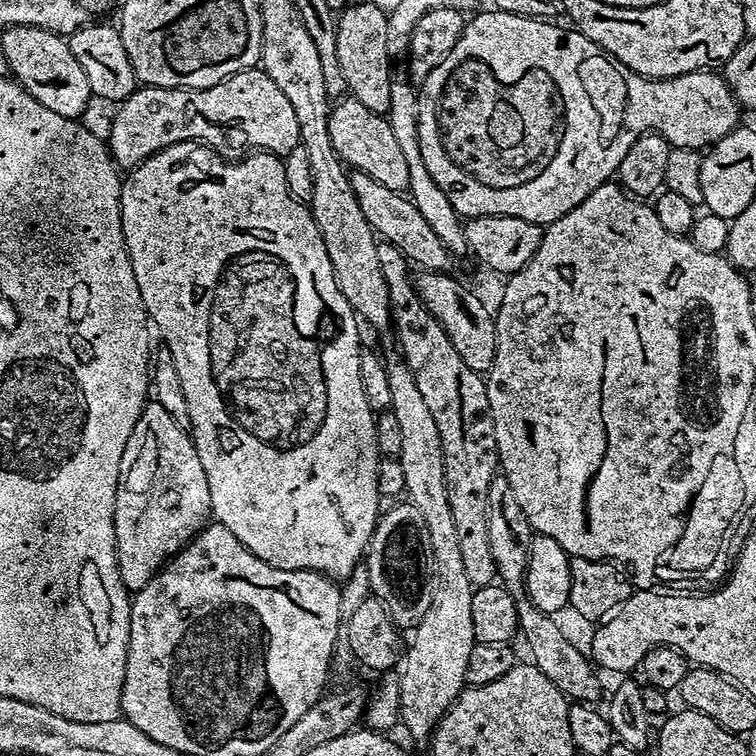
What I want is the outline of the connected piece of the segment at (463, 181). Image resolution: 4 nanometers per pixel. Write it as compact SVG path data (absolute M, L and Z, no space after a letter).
M447 52L429 72L423 73L421 80L424 81L418 84L418 146L422 150L422 162L426 162L430 178L438 182L442 194L450 198L450 206L454 206L461 218L464 218L464 208L472 208L472 217L500 216L500 208L492 204L500 188L492 188L492 184L480 184L480 180L476 180L476 176L472 176L472 172L468 172L468 168L464 168L464 164L460 164L460 160L448 152L448 140L444 140L444 96L448 96L448 88L452 88L452 80L456 80L456 76L452 76L452 68L444 68L448 60L452 60L452 56Z

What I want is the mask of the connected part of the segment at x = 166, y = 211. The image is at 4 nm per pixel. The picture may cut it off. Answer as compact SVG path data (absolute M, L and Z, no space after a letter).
M187 140L187 141L186 141L186 142L178 142L178 143L177 143L177 144L171 144L171 145L170 145L170 146L169 146L169 147L168 147L168 148L163 148L163 150L161 150L161 151L160 151L160 152L156 152L156 153L154 153L154 155L152 155L152 156L151 156L151 157L150 157L150 158L146 158L146 159L145 159L145 160L143 160L143 162L141 162L141 164L140 164L140 165L138 165L138 167L137 167L137 168L133 168L133 169L131 169L131 171L129 171L129 172L128 172L128 173L127 173L127 176L126 176L126 179L125 179L125 180L124 180L124 181L123 181L123 183L121 183L121 185L120 185L120 217L121 217L121 218L122 218L122 234L123 234L123 235L124 235L124 241L125 241L125 242L126 242L126 246L127 246L127 247L128 247L128 257L129 257L129 258L130 258L130 262L131 262L131 263L132 263L132 269L133 269L133 270L134 270L134 278L135 278L135 279L136 279L136 281L137 281L137 282L138 282L138 290L139 290L139 291L140 291L140 293L141 293L141 294L142 294L142 302L143 302L143 303L144 303L144 308L145 308L145 310L147 310L147 312L148 312L148 318L149 318L149 321L151 321L151 323L152 323L152 324L153 324L153 325L154 325L154 328L155 328L155 331L156 331L156 328L157 328L157 330L158 330L158 331L160 331L160 336L161 336L161 338L162 338L162 339L164 339L164 340L161 340L161 341L162 341L162 344L163 344L163 347L166 347L166 348L168 348L168 349L169 349L169 350L170 350L170 354L171 354L171 355L172 355L172 357L173 357L173 358L174 358L174 366L175 366L175 367L176 367L176 368L177 368L177 370L178 370L178 379L180 379L180 381L182 381L182 394L183 394L183 395L184 395L184 397L185 397L185 398L186 398L186 406L187 406L187 408L189 408L189 409L190 409L190 422L191 422L191 423L192 423L192 426L191 426L191 429L190 429L190 435L191 435L191 437L192 437L192 444L193 444L193 446L195 446L195 448L196 448L196 449L197 449L197 450L198 450L198 458L202 458L202 470L206 470L206 478L207 478L207 479L208 479L208 485L209 485L209 486L210 486L210 502L211 502L211 503L212 503L212 516L213 516L213 517L215 517L215 519L216 519L216 520L217 520L217 521L219 521L219 523L221 523L221 524L224 524L224 525L225 525L225 526L226 526L226 530L230 530L230 534L234 534L234 538L238 538L238 542L242 542L242 546L246 546L246 547L247 547L247 548L249 548L249 550L251 550L251 551L252 551L252 553L254 553L254 555L255 555L255 556L257 556L257 557L258 557L258 558L262 558L262 562L266 562L266 563L267 563L267 564L269 564L269 565L270 565L270 566L274 566L274 567L275 567L275 568L281 568L281 569L282 569L282 570L306 570L306 571L307 571L307 572L321 572L321 574L322 574L322 575L324 575L324 576L326 576L326 577L329 577L329 578L331 578L331 579L332 579L332 580L333 580L333 581L336 581L336 582L341 582L341 581L340 581L340 580L344 580L344 579L346 579L346 578L347 578L347 576L348 576L348 575L350 575L350 574L351 574L351 572L352 572L352 571L354 571L354 570L355 570L355 568L356 568L356 563L358 563L358 562L359 562L359 560L360 560L360 563L361 563L361 561L363 561L363 560L364 560L364 559L365 559L365 556L366 556L366 553L367 553L367 551L368 551L368 544L369 544L369 542L371 542L371 540L372 540L372 532L373 532L373 530L375 530L375 529L376 529L376 522L377 522L377 519L378 519L378 517L379 517L379 516L380 516L380 515L381 515L381 512L382 512L382 507L381 507L381 508L380 508L380 503L382 503L382 497L381 497L381 494L380 494L380 491L379 491L379 490L378 490L378 478L377 478L377 477L376 477L376 469L377 469L377 467L378 467L378 449L377 449L377 447L376 447L376 422L375 422L375 419L374 419L374 409L372 409L372 408L371 408L371 407L370 407L370 405L369 405L369 404L368 404L368 403L367 403L367 402L366 402L366 394L365 394L365 393L364 393L364 391L363 391L363 390L362 390L362 378L361 378L361 377L360 377L360 362L361 362L361 359L362 359L362 353L360 353L360 328L361 328L361 325L360 325L360 324L359 324L359 323L358 323L358 317L357 317L357 315L356 315L356 313L355 313L355 312L353 312L353 311L352 311L352 307L351 307L351 306L350 306L350 302L346 302L346 298L342 298L342 290L338 290L338 282L337 282L337 281L336 281L336 279L335 279L335 278L334 278L334 266L330 266L330 254L326 254L326 246L325 246L325 245L324 245L324 243L323 243L323 242L322 242L322 234L321 234L321 233L320 233L320 231L319 231L319 230L318 230L318 226L317 226L317 225L316 225L316 223L315 223L315 222L314 222L314 218L313 218L313 217L312 217L312 213L311 213L311 211L309 211L309 209L308 209L308 208L307 208L307 207L305 207L305 205L304 205L304 204L303 204L303 203L301 203L301 201L298 201L298 200L296 200L296 199L295 199L295 198L294 198L294 197L293 197L293 196L292 196L292 195L291 195L291 194L290 194L290 190L289 190L289 189L288 189L288 187L287 187L287 186L286 186L286 174L285 174L285 173L284 173L284 162L283 162L283 159L281 159L281 157L278 157L278 156L274 156L274 155L272 155L272 153L271 153L271 152L262 152L262 151L259 151L259 150L256 150L256 151L253 151L253 152L252 152L252 153L251 153L251 154L248 154L248 155L245 155L245 156L248 156L248 157L246 157L246 158L245 158L245 160L240 160L240 161L238 161L238 162L237 162L237 164L227 164L227 162L226 162L226 161L224 161L224 158L221 158L221 157L220 157L220 156L219 156L219 155L216 155L216 154L214 154L214 153L213 153L213 151L212 151L212 149L211 149L211 148L209 148L209 147L208 147L208 145L207 145L207 144L202 144L202 143L200 143L200 141L199 141L199 140Z

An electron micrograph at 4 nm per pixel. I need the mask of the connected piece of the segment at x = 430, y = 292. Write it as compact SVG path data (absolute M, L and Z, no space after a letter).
M421 271L415 277L416 293L420 295L420 301L438 318L442 330L454 342L454 350L462 354L462 362L470 366L473 374L487 374L492 368L496 357L496 322L493 313L467 288L459 284L448 272Z

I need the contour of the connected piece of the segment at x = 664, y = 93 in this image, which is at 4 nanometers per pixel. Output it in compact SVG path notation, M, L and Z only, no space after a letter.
M701 70L669 80L645 79L643 84L642 114L648 122L648 130L667 138L673 148L707 149L741 123L742 109L732 96L732 91L728 89L723 75L715 71Z

